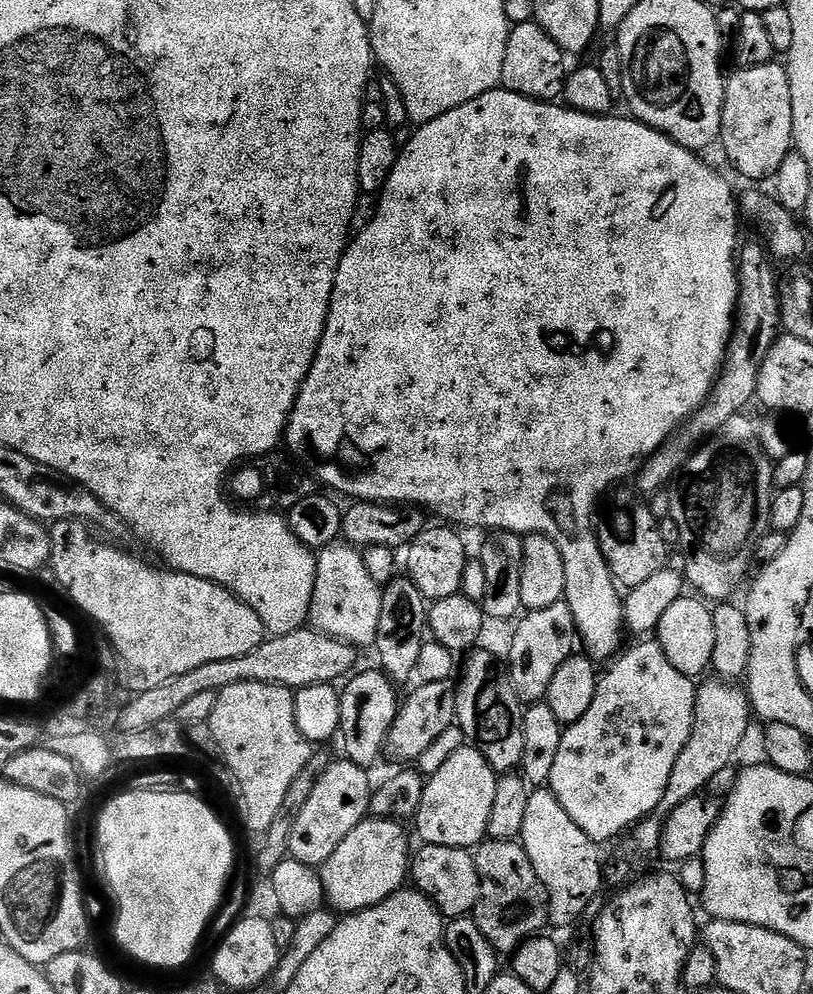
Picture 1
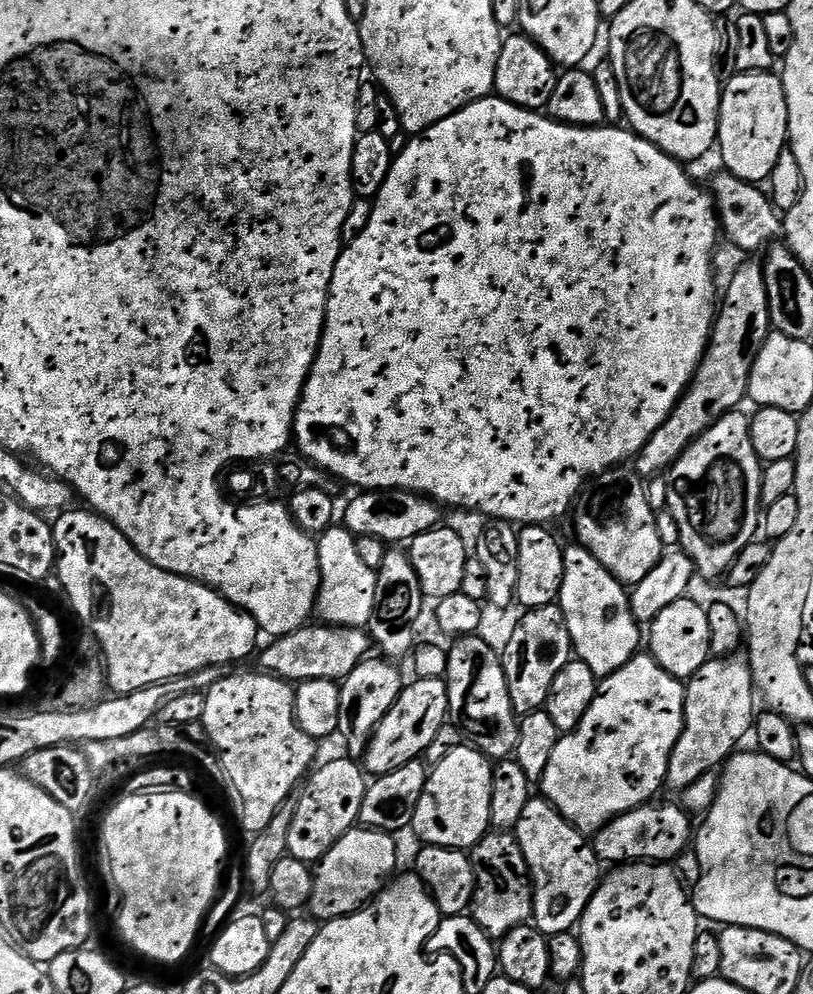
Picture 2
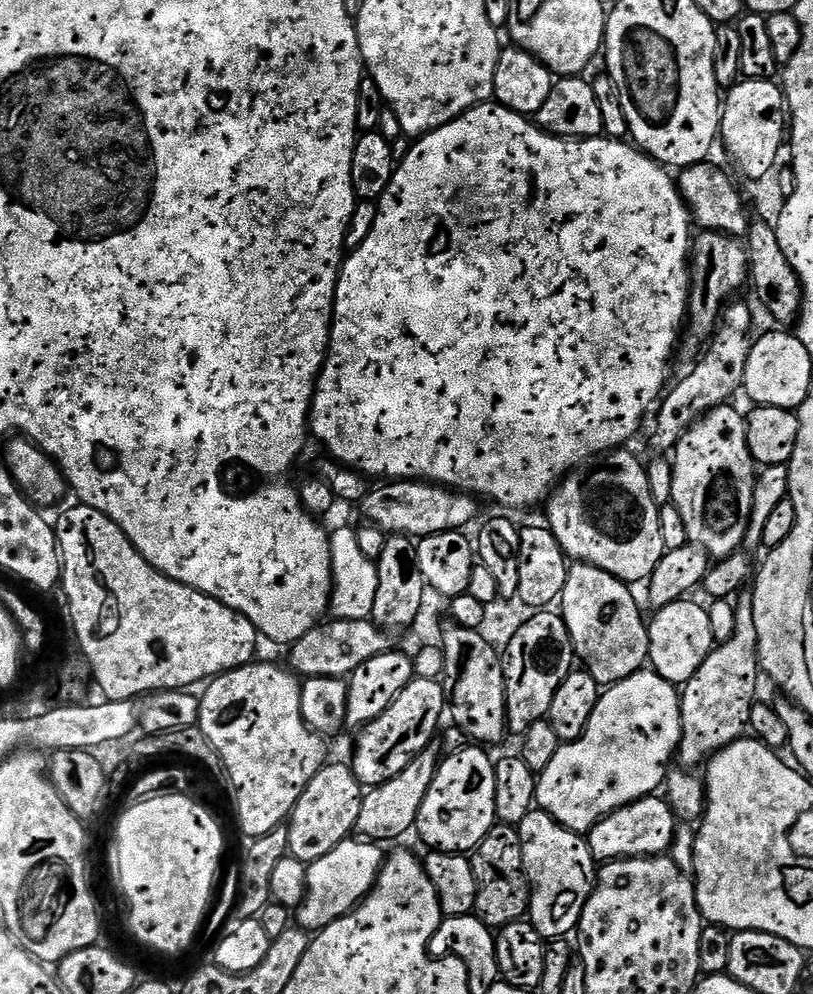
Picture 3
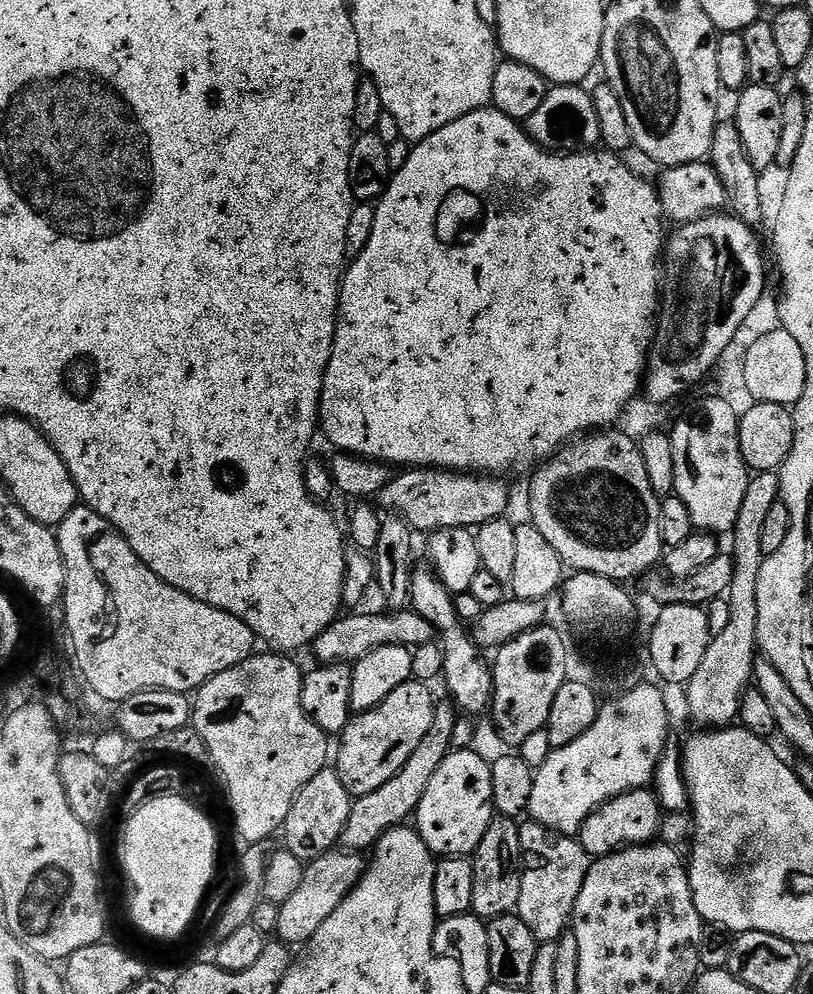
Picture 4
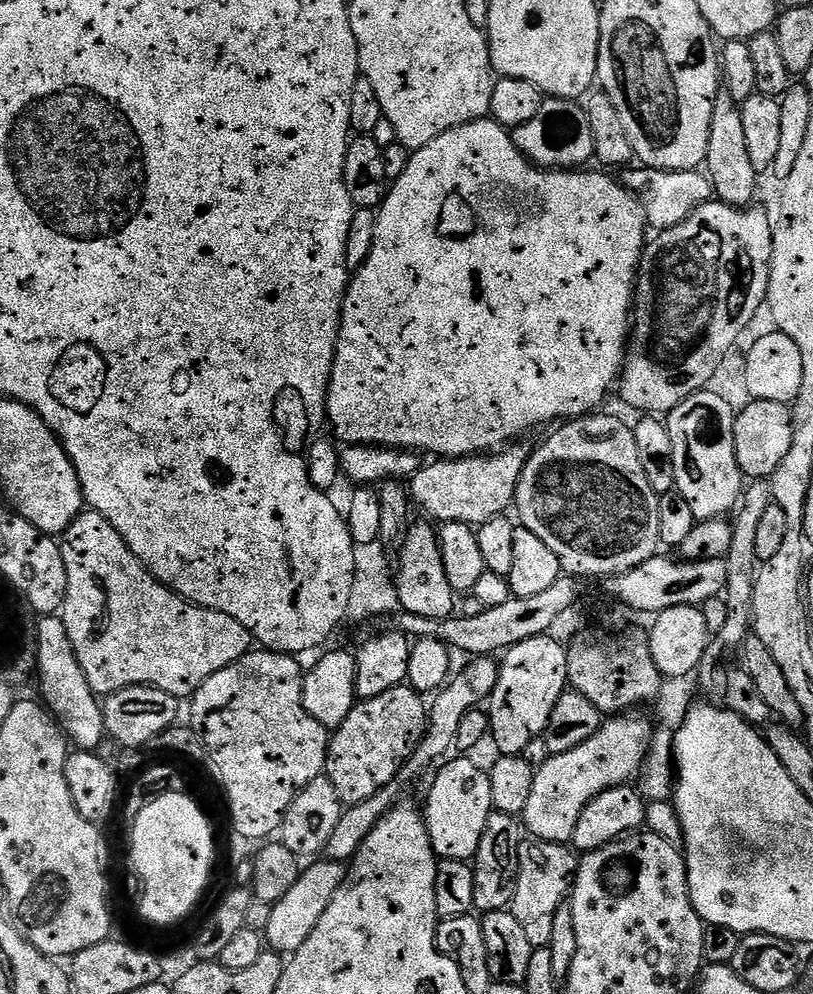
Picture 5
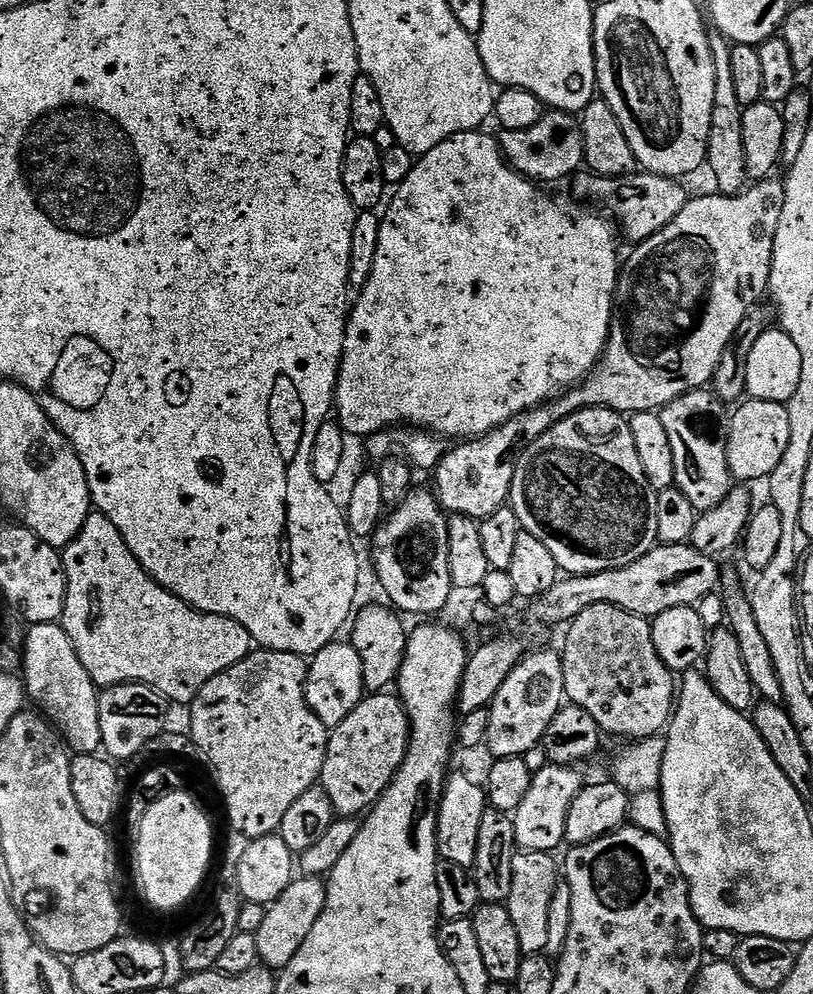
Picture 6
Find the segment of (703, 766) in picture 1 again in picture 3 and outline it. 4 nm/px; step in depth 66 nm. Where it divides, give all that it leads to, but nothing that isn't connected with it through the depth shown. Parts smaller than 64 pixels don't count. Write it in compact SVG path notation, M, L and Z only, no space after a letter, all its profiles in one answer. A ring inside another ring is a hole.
M741 595L735 601L735 606L734 634L730 634L730 638L726 642L713 647L706 662L702 662L702 666L698 666L698 670L694 670L694 678L685 682L680 692L682 734L676 758L681 767L689 770L696 769L695 767L698 765L701 767L708 759L711 759L714 753L720 752L735 740L741 739L749 731L750 710L758 703L756 687L759 686L760 680L762 681L762 669L758 654L758 630L754 627L754 606L751 595Z

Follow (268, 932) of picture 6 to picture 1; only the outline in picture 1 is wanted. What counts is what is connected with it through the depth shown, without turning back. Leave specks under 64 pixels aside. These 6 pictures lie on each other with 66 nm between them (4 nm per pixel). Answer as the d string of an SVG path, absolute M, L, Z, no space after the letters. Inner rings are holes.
M366 818L346 839L338 850L319 869L324 883L324 898L329 909L340 914L361 912L378 906L405 887L410 876L413 853L408 852L408 832L398 820Z

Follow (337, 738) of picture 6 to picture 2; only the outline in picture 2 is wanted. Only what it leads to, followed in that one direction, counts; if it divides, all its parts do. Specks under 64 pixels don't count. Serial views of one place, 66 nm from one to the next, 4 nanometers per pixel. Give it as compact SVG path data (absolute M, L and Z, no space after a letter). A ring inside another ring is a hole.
M416 678L413 681L413 684L411 681L405 687L404 691L401 692L398 702L390 710L390 714L376 728L376 733L372 736L372 741L368 744L368 749L364 752L362 757L363 767L373 777L385 776L394 770L398 770L398 766L406 766L406 762L421 759L427 753L430 742L434 742L434 738L438 738L438 730L442 730L442 726L449 723L447 683L443 679L422 680Z

